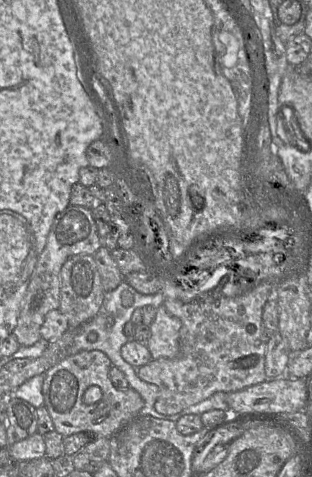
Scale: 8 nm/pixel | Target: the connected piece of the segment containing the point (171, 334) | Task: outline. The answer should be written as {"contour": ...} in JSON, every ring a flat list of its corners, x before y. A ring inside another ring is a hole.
{"contour":[[162,304,156,309,156,316,149,328,151,334,146,346,152,359,175,357,179,350,181,321]]}

